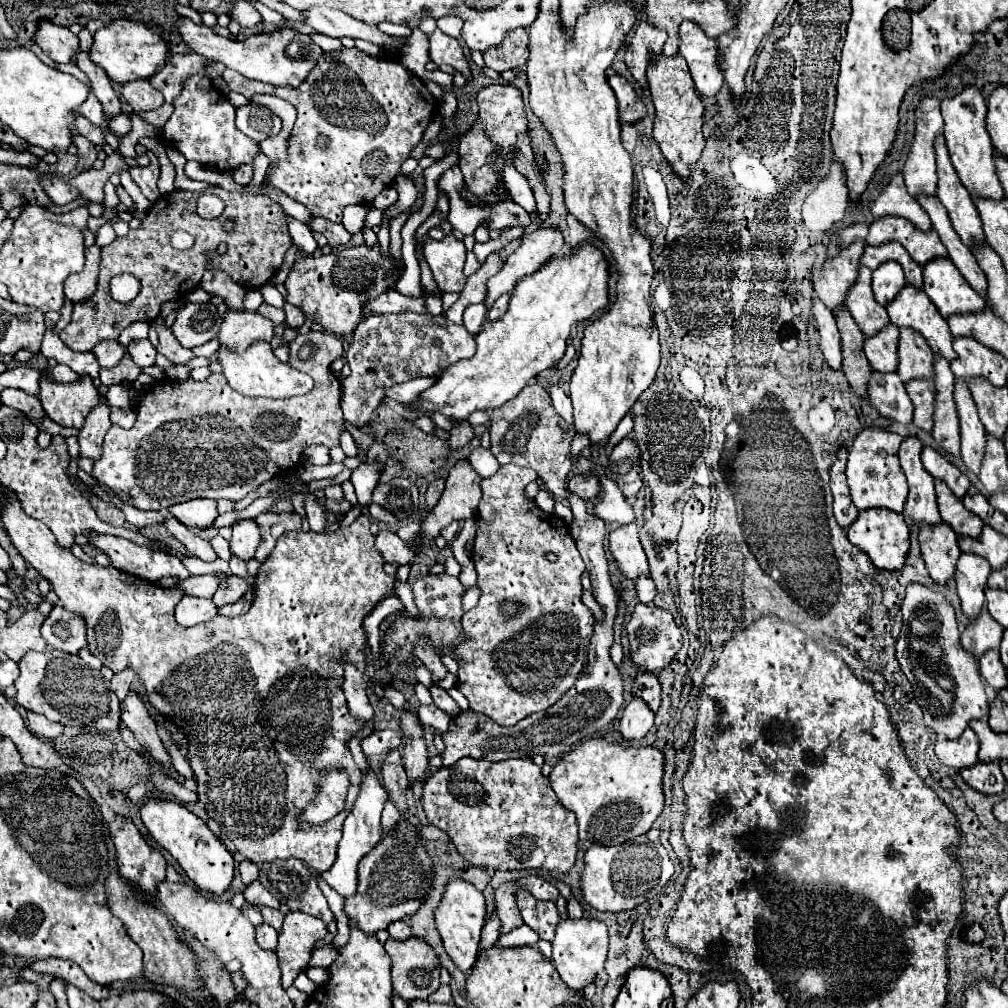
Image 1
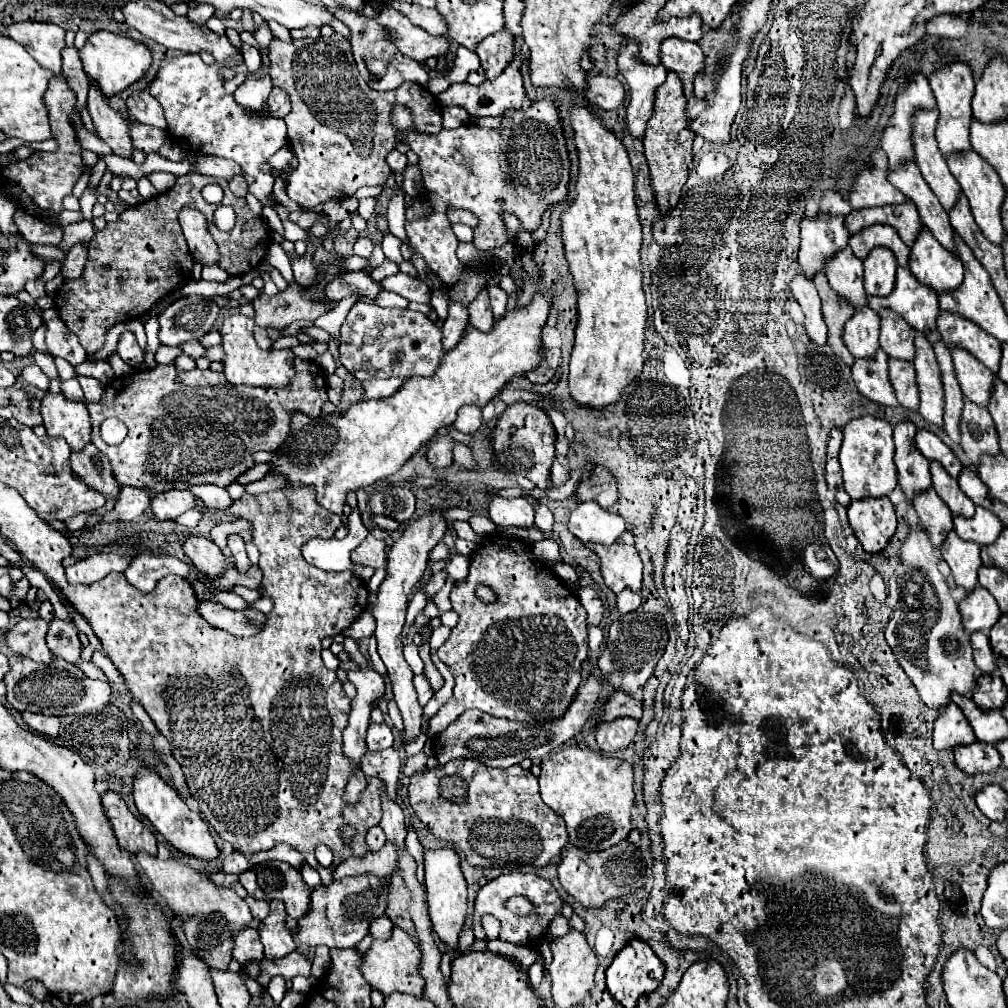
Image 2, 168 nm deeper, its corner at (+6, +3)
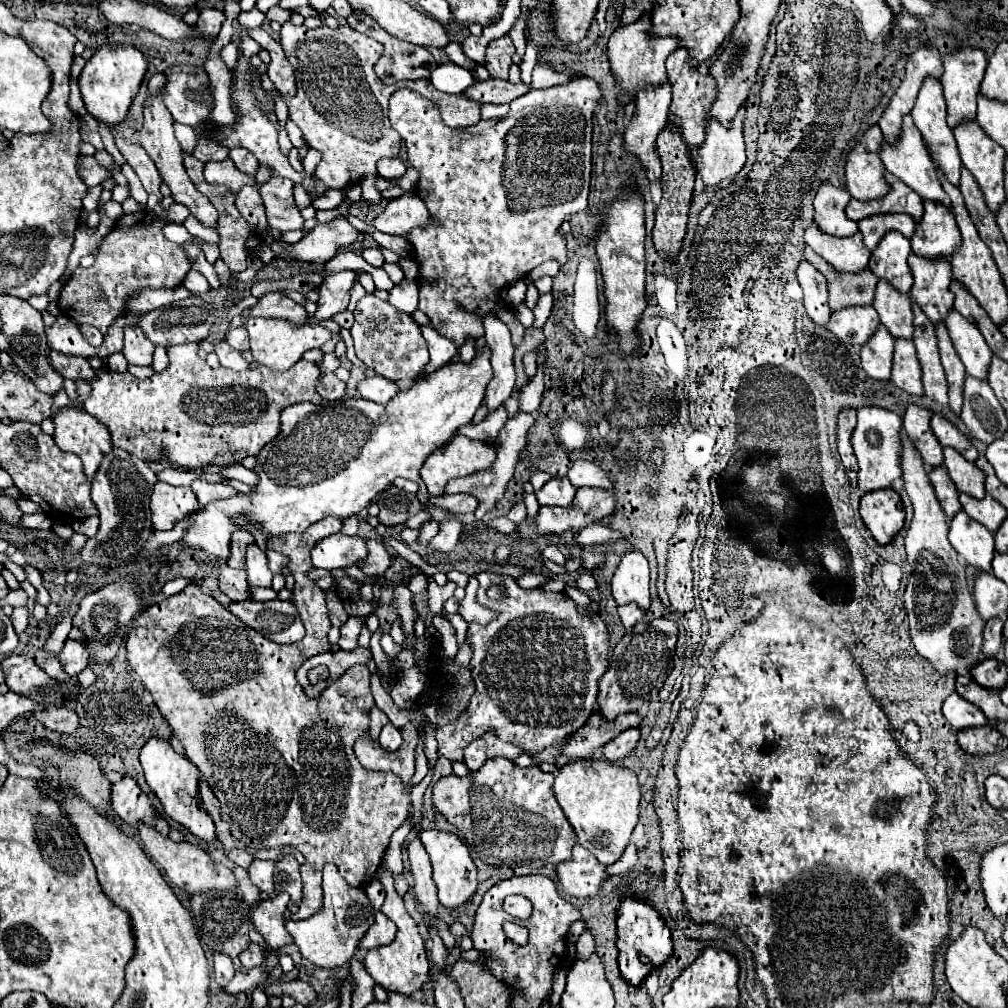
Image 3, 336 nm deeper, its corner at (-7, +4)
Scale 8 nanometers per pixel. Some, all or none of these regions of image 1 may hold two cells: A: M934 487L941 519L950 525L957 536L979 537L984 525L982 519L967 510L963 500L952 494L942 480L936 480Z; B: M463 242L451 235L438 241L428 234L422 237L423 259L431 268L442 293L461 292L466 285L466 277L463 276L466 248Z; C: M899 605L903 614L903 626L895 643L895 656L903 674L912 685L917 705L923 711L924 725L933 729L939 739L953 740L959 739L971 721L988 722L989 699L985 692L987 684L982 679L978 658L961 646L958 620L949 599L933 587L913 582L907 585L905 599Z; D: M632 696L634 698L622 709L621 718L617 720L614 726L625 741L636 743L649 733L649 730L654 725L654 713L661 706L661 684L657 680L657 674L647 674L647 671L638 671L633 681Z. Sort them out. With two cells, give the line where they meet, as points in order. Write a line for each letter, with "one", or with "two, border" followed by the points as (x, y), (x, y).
A: one
B: one
C: one
D: two, border (634, 698), (640, 698), (653, 713)

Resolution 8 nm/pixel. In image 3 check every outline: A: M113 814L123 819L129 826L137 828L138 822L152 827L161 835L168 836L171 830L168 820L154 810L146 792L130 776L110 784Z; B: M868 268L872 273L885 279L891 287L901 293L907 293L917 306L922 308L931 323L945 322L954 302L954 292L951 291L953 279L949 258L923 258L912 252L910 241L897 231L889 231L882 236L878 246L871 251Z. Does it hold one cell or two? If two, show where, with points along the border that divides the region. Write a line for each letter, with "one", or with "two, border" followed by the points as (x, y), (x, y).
A: one
B: two, border (912, 253), (906, 259), (912, 276), (909, 293)

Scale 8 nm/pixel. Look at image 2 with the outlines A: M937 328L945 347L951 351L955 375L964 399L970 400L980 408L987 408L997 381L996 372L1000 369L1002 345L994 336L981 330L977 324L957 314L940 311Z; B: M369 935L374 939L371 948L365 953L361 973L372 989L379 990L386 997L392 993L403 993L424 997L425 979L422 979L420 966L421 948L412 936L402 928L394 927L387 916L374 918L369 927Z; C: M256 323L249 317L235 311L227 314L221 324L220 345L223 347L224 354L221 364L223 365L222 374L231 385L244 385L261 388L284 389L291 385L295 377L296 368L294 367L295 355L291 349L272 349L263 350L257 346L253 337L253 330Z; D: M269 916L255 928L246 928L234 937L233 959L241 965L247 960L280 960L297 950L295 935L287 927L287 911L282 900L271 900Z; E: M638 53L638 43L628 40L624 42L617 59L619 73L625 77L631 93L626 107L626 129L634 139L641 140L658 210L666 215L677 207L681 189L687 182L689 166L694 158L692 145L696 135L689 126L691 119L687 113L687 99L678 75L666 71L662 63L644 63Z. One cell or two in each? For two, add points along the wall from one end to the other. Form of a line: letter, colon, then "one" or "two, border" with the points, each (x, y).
A: two, border (951, 351), (954, 347), (961, 347), (995, 373)
B: two, border (394, 927), (387, 939), (374, 939)
C: one
D: two, border (258, 929), (257, 934), (262, 943), (264, 958)
E: two, border (667, 71), (663, 82), (655, 89), (652, 112), (646, 122), (641, 139)

